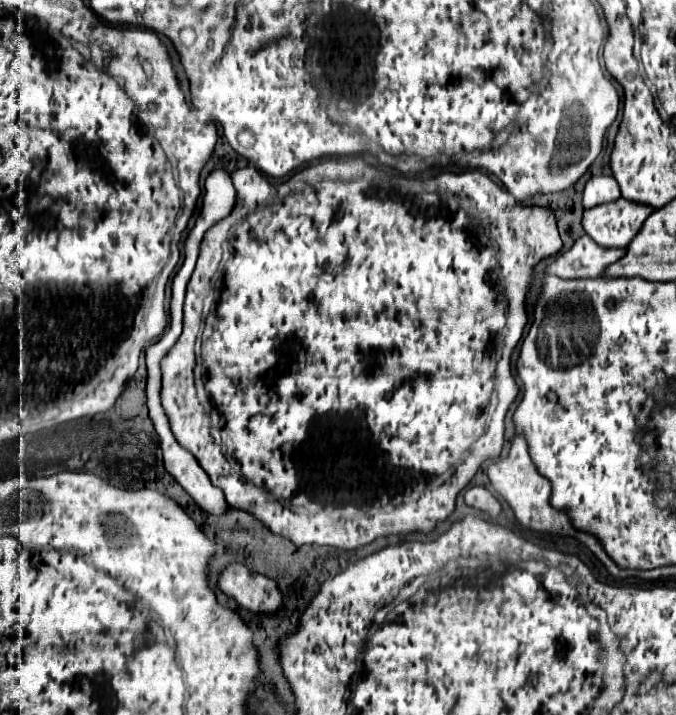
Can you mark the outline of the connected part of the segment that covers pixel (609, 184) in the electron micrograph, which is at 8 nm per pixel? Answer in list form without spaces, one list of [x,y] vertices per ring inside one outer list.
[[[597,175],[597,177],[591,177],[585,185],[583,205],[585,205],[585,209],[589,209],[599,203],[611,203],[619,197],[621,197],[619,185],[611,175]]]

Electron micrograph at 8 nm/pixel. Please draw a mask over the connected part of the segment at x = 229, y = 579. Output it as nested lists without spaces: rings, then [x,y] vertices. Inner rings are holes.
[[[241,563],[229,565],[223,571],[219,587],[241,607],[253,613],[273,615],[283,607],[283,595],[277,587],[277,581],[259,573],[249,573],[249,569]]]

